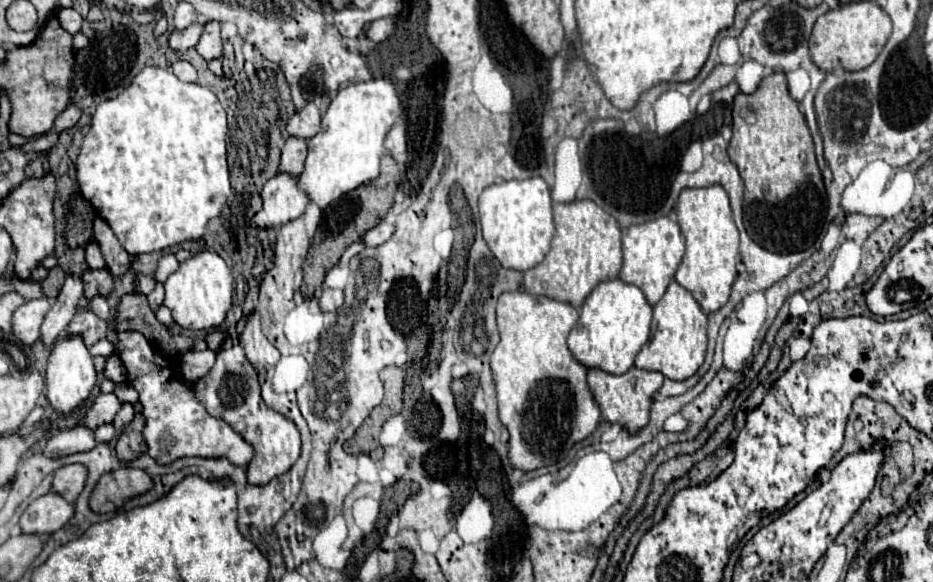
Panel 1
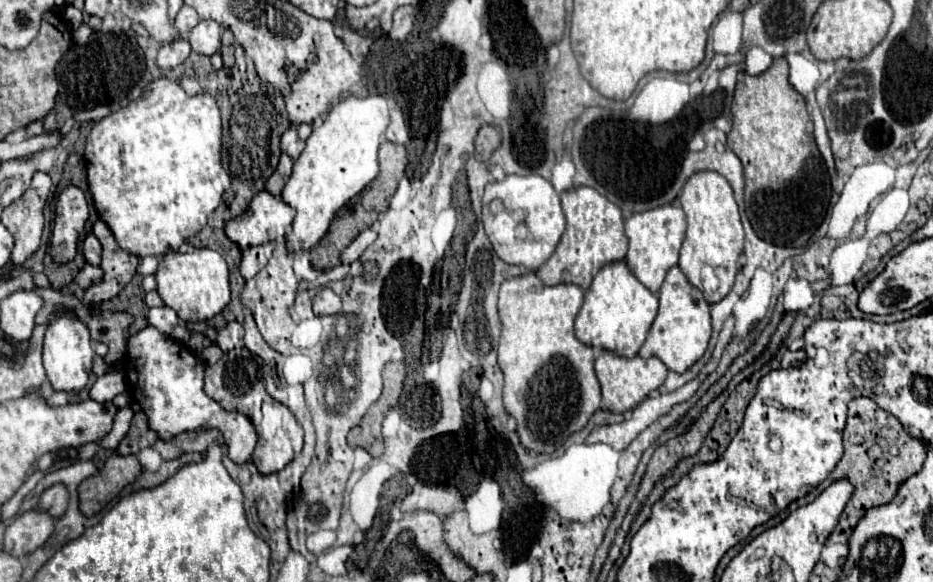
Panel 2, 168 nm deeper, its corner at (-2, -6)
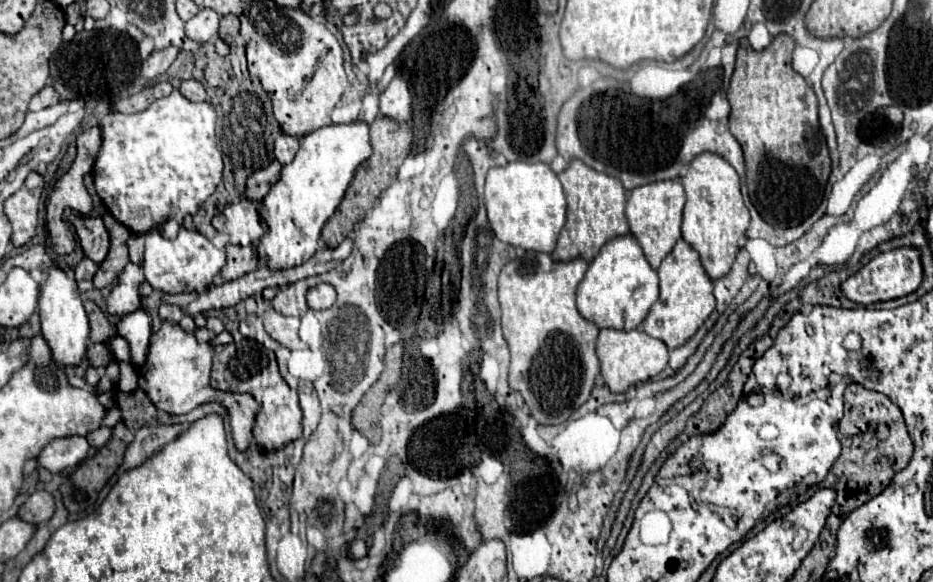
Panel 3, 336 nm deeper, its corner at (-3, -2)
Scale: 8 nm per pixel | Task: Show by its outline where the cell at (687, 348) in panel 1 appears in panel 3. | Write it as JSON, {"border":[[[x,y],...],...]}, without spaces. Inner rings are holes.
{"border":[[[679,239],[675,243],[673,251],[661,261],[657,273],[659,273],[659,299],[649,309],[643,321],[643,331],[647,335],[653,335],[655,339],[661,339],[669,349],[675,349],[683,345],[699,329],[699,325],[713,313],[715,309],[713,281],[705,273],[699,253],[685,239]]]}

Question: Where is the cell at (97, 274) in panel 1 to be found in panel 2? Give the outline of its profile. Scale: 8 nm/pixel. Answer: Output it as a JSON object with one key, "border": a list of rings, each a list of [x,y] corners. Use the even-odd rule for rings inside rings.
{"border":[[[84,265],[84,269],[78,273],[76,277],[76,283],[82,287],[82,289],[88,289],[90,285],[96,285],[100,283],[104,277],[104,271],[100,267],[92,267],[92,265]]]}

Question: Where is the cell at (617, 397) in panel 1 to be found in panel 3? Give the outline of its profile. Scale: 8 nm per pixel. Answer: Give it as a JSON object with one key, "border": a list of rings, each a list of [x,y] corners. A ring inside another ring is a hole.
{"border":[[[601,329],[597,337],[597,357],[601,361],[601,375],[611,391],[627,391],[639,381],[647,381],[667,367],[669,349],[661,339],[653,339],[639,329],[617,331]]]}

